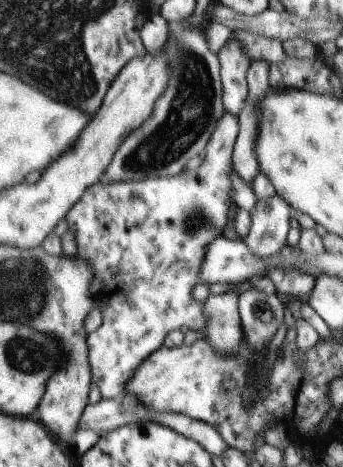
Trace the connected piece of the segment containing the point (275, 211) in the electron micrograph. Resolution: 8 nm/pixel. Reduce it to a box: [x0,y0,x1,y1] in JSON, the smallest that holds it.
[246,194,293,258]

